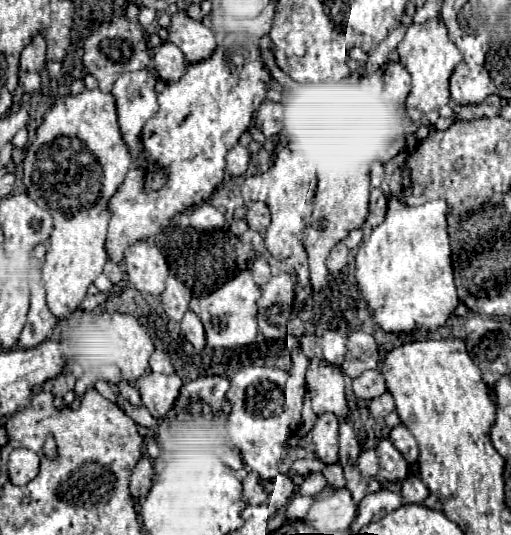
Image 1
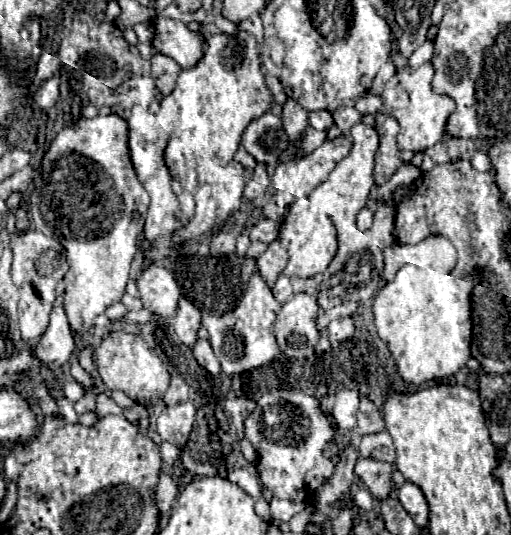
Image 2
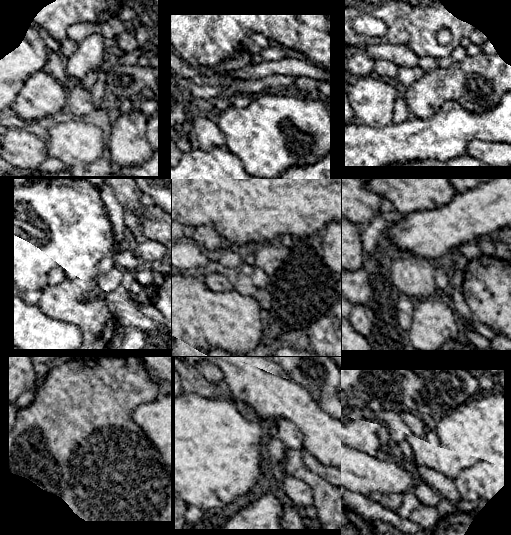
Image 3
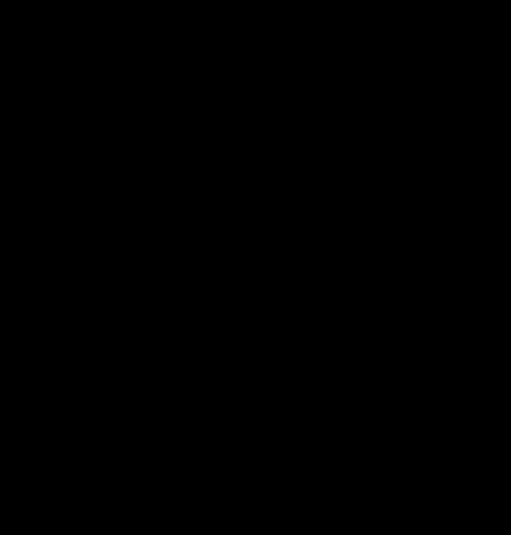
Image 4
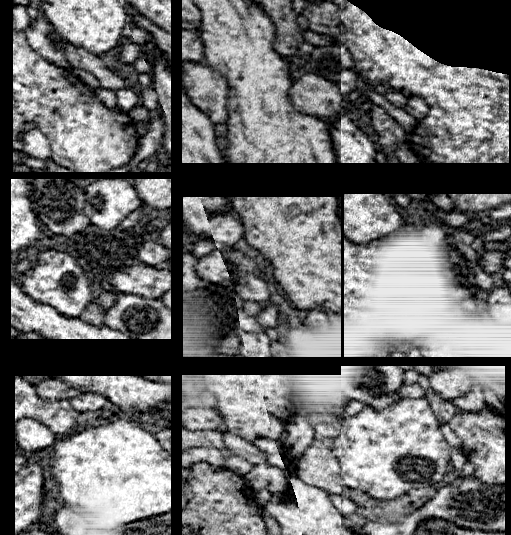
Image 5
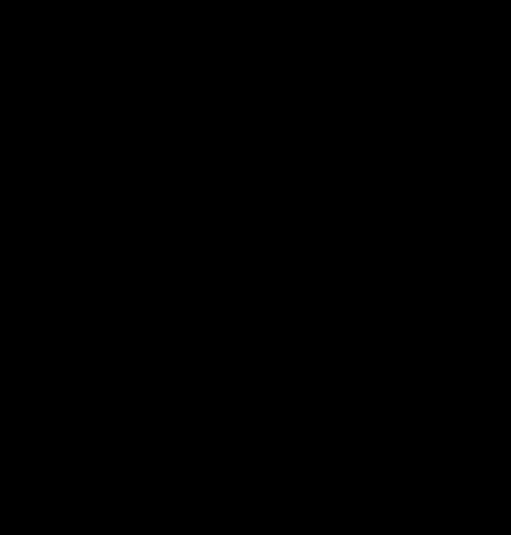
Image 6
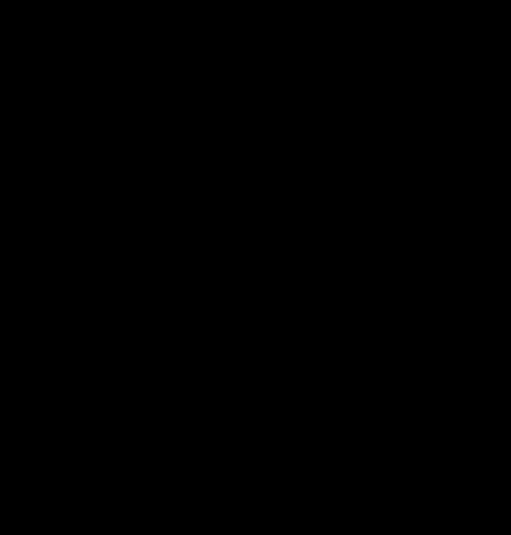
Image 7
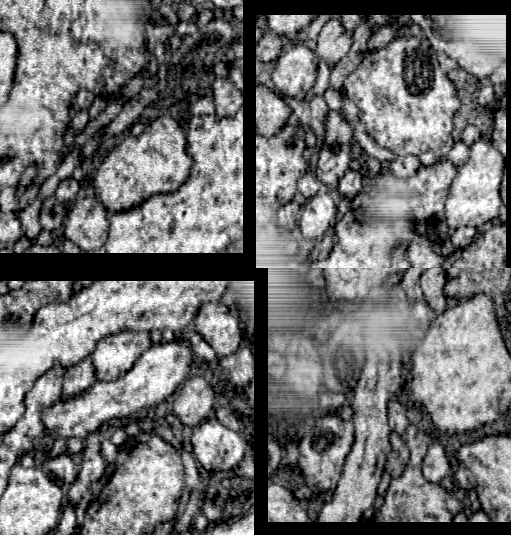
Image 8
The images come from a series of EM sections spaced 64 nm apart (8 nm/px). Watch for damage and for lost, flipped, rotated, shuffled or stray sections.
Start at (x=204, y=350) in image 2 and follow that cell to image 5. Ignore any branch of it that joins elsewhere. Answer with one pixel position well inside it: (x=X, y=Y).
(x=151, y=253)

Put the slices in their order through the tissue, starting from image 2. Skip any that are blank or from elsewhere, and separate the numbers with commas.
2, 1, 3, 8, 5

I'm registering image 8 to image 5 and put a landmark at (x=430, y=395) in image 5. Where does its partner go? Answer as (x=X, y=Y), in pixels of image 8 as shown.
(x=344, y=70)

